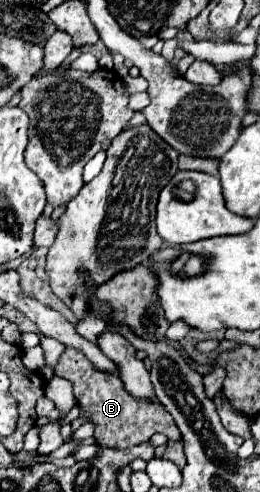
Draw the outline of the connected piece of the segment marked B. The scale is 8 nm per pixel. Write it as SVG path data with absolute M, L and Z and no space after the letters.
M66 348L66 352L62 354L62 358L54 368L54 374L68 378L74 384L74 396L82 412L88 412L90 422L96 424L94 438L100 446L112 446L124 450L148 442L154 432L160 432L170 440L180 440L178 426L174 424L170 412L166 412L166 408L162 408L160 402L142 404L142 400L134 400L134 396L130 396L126 388L122 388L122 380L118 380L118 374L106 374L94 370L80 350Z

